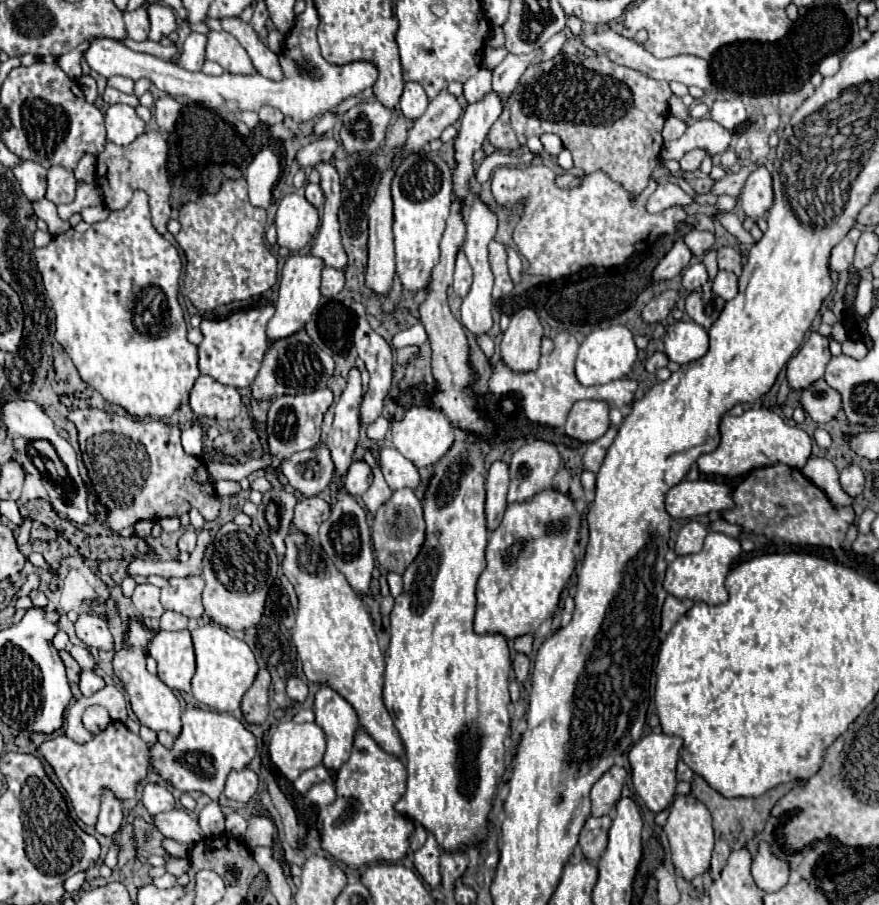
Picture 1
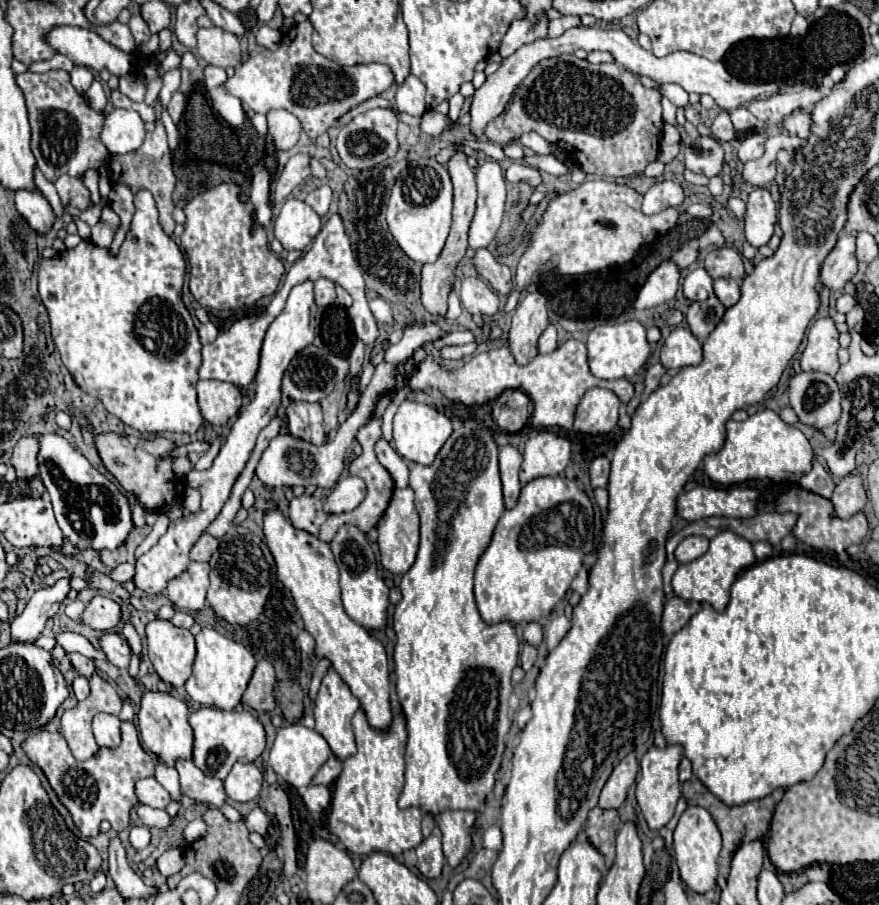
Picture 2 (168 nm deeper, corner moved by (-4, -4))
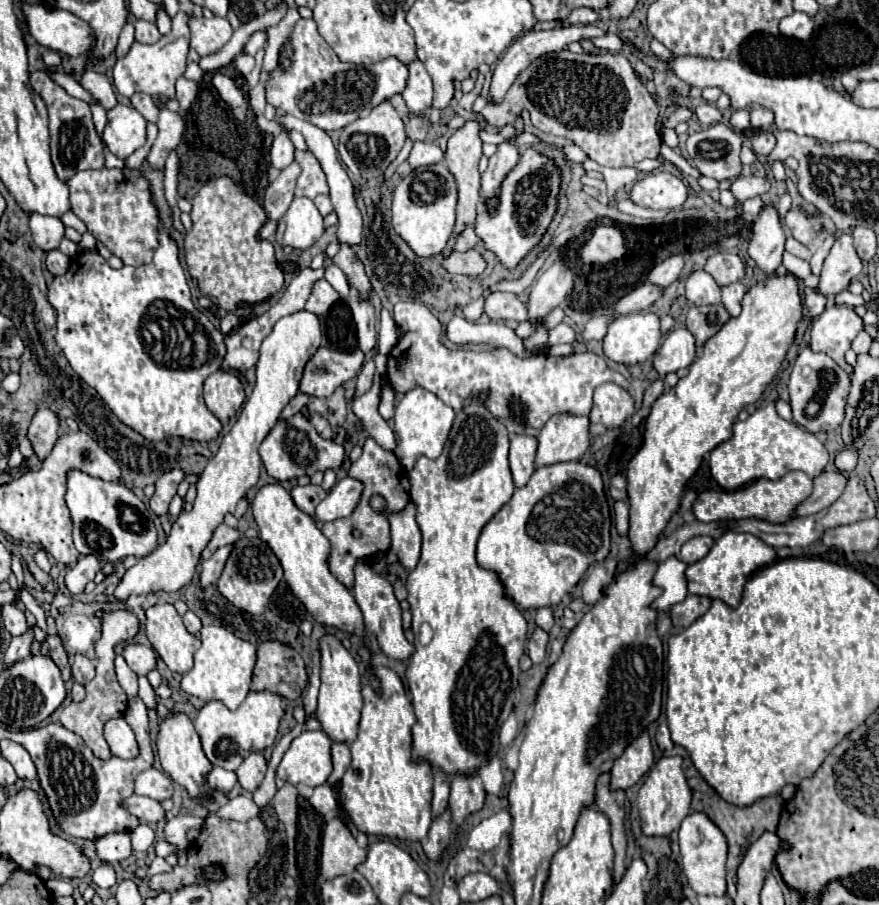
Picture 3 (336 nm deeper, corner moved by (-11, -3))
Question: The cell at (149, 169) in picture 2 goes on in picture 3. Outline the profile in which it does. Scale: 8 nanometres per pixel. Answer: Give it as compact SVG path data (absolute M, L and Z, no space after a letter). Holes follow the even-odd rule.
M160 110L158 116L158 138L148 154L148 162L154 168L164 168L164 162L170 154L170 150L174 150L180 142L184 134L184 120L178 112L170 112L170 110Z

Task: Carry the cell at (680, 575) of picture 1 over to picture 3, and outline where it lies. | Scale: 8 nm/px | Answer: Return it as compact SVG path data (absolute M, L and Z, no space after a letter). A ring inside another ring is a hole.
M724 532L718 540L714 540L714 546L710 552L688 566L686 578L688 578L688 592L708 598L720 598L728 606L736 608L742 598L742 588L746 578L756 572L762 566L768 566L776 560L776 550L756 538L754 534L742 534L742 532Z

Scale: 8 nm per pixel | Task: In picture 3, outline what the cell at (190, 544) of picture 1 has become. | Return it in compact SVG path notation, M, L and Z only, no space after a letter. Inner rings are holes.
M220 524L220 526L214 530L214 536L212 536L212 540L208 542L206 550L202 552L202 558L210 558L210 554L212 554L214 550L218 550L220 546L226 546L226 544L234 544L238 538L240 538L240 534L238 534L236 528L230 528L230 526L226 526L226 524Z

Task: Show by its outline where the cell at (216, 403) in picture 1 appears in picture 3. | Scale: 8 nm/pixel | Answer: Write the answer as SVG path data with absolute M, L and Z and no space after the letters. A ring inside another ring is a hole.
M218 370L204 382L206 406L220 422L228 422L230 418L234 418L244 398L244 386L234 372Z

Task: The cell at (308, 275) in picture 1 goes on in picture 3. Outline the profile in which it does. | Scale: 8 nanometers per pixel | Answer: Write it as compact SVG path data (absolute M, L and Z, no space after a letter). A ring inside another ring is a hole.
M304 310L284 316L276 322L272 334L262 342L260 348L254 390L242 406L238 420L222 438L218 454L208 462L208 466L200 474L196 484L198 496L194 500L192 510L182 512L178 516L164 544L160 544L152 554L140 558L132 568L126 570L126 574L114 590L116 600L126 602L130 596L148 596L152 592L176 592L192 582L196 564L200 562L201 552L210 542L214 528L222 524L228 512L234 512L238 500L242 500L246 492L258 482L262 468L258 454L260 442L276 424L276 418L280 418L282 408L298 394L304 366L320 348L322 337L318 316L308 314Z

